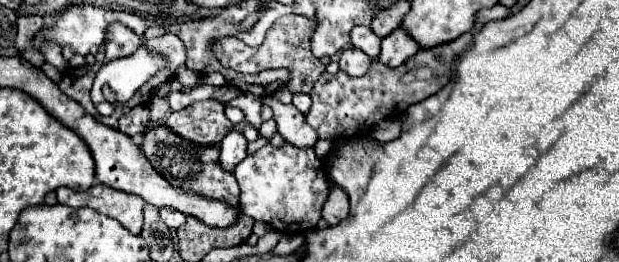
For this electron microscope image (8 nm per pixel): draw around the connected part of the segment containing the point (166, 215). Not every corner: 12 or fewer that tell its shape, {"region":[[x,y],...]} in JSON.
{"region":[[160,207],[160,217],[170,229],[178,229],[184,213]]}

